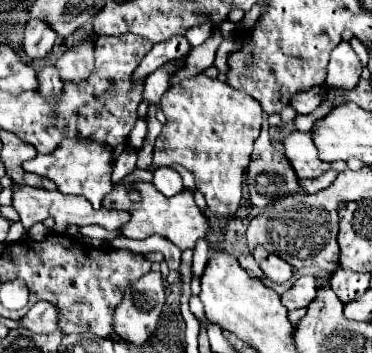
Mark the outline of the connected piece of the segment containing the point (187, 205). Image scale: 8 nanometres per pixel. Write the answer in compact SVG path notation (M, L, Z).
M133 182L133 186L141 192L143 200L139 204L127 200L127 186L113 188L111 194L107 194L107 198L103 198L105 208L119 208L119 210L129 210L131 212L131 220L127 222L127 226L121 228L121 232L127 238L145 240L147 236L159 234L159 236L171 240L181 250L193 250L199 238L209 238L213 234L211 220L199 210L191 192L179 192L175 196L167 198L167 196L159 194L149 182Z

